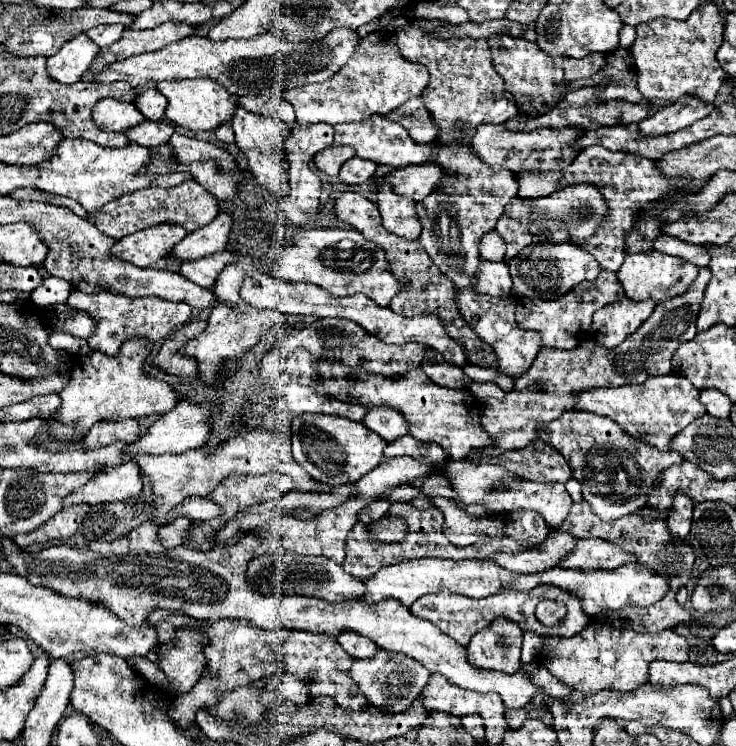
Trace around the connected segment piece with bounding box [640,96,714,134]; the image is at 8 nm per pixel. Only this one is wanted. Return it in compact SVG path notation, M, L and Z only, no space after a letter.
M682 96L674 104L664 106L652 112L646 120L640 122L642 134L668 134L680 128L694 124L700 118L706 118L714 110L712 104L702 104L694 96Z

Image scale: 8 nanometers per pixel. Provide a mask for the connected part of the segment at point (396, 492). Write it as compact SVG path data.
M406 484L404 486L396 486L392 492L390 492L390 496L386 496L386 500L392 504L392 502L410 502L410 500L414 500L416 496L420 496L422 492L418 492L418 488L406 488Z

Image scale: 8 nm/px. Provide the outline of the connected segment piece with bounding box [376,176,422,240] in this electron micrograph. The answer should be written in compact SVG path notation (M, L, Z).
M382 176L378 182L378 200L376 206L382 214L382 224L386 230L408 238L408 240L416 240L420 238L422 232L422 224L418 220L418 212L416 212L416 202L410 198L402 198L394 192L394 188L390 188L388 176Z

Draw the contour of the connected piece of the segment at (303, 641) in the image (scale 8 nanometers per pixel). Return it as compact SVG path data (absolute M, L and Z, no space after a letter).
M294 630L278 654L282 656L282 668L304 680L312 696L330 696L336 700L338 706L346 710L362 710L366 706L366 696L362 696L358 684L354 684L354 680L348 674L354 658L346 656L344 648L338 644L334 636Z

